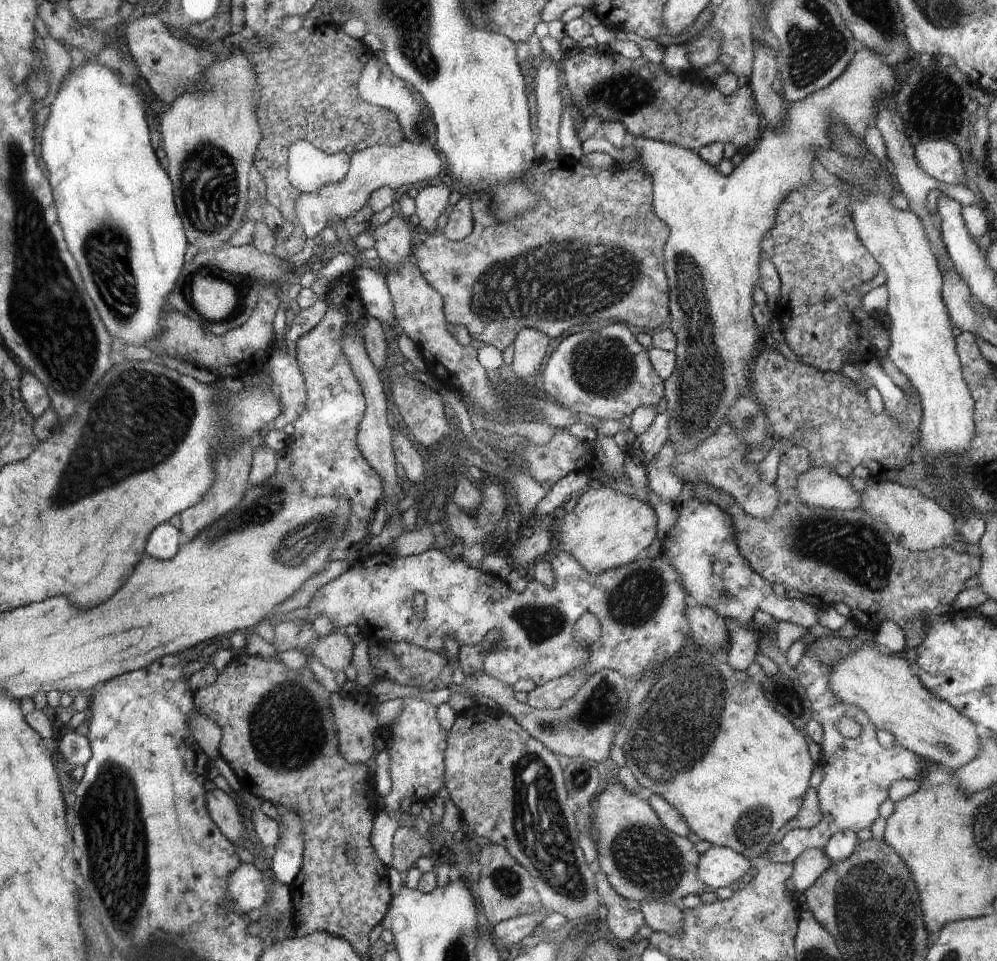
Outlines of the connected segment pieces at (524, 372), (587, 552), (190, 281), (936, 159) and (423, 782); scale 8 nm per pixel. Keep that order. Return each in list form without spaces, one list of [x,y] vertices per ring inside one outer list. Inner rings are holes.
[[[525,327],[518,332],[514,340],[514,361],[510,368],[505,370],[505,374],[510,382],[518,378],[528,377],[537,374],[544,358],[550,353],[550,338],[532,329]]]
[[[592,486],[579,494],[576,508],[570,513],[560,512],[554,517],[553,536],[559,535],[557,545],[560,551],[571,553],[576,561],[589,573],[619,568],[634,563],[639,554],[644,554],[657,539],[658,518],[655,510],[646,501],[638,500],[615,489],[604,486]]]
[[[254,245],[209,249],[197,254],[192,262],[184,264],[180,272],[180,280],[176,280],[176,288],[168,294],[168,304],[186,317],[194,317],[198,324],[203,326],[203,330],[208,330],[215,336],[223,336],[229,331],[244,325],[249,320],[251,313],[259,302],[259,291],[265,285],[272,285],[275,288],[275,294],[280,295],[282,299],[285,297],[288,286],[294,282],[298,282],[298,279],[285,261],[280,261],[276,256],[268,253],[259,252]],[[196,276],[224,280],[232,284],[232,287],[236,290],[239,297],[238,307],[232,316],[228,320],[224,320],[222,324],[206,325],[199,319],[196,313],[196,298],[192,298],[192,290],[196,288]]]
[[[948,140],[922,141],[913,154],[920,167],[935,180],[956,185],[965,182],[964,164],[959,147]]]
[[[404,698],[401,716],[389,726],[387,740],[390,754],[392,791],[382,798],[387,812],[397,812],[405,798],[413,802],[428,802],[438,796],[445,786],[445,761],[447,732],[440,726],[437,708],[429,702],[416,698]]]

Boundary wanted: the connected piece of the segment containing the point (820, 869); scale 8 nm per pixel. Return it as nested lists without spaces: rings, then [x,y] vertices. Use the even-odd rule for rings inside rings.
[[[817,849],[806,850],[794,862],[792,882],[796,887],[796,895],[800,896],[802,892],[808,891],[816,880],[831,866],[829,857],[825,856],[824,851]]]

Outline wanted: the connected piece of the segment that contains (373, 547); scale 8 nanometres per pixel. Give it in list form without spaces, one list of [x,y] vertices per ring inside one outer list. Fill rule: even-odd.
[[[348,323],[343,331],[343,339],[340,345],[344,355],[347,357],[352,373],[361,385],[361,390],[363,391],[365,399],[365,414],[358,428],[357,444],[364,459],[381,478],[382,492],[387,496],[385,505],[388,519],[382,530],[382,534],[380,534],[380,536],[370,536],[370,540],[367,540],[362,546],[362,550],[365,554],[374,555],[389,550],[389,545],[392,541],[404,532],[401,524],[402,513],[398,514],[398,512],[396,512],[396,496],[398,496],[401,491],[400,479],[395,472],[395,463],[398,460],[398,454],[395,454],[393,448],[395,437],[393,436],[393,428],[388,423],[388,398],[386,398],[386,394],[384,394],[384,384],[380,381],[379,370],[373,366],[365,350],[363,336],[352,323]]]

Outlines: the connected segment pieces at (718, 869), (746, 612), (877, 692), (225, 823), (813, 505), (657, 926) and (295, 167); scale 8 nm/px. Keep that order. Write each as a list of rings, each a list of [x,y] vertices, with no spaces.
[[[719,845],[701,854],[697,865],[699,880],[715,889],[735,887],[740,878],[751,872],[748,859]]]
[[[683,494],[675,504],[679,511],[678,523],[662,542],[662,551],[671,561],[681,577],[684,589],[694,604],[711,609],[719,618],[736,620],[740,623],[753,621],[756,610],[773,616],[778,622],[786,621],[803,626],[807,630],[818,629],[818,610],[799,599],[778,598],[773,592],[773,584],[761,578],[742,555],[737,544],[735,527],[731,517],[711,501],[702,501],[692,494]]]
[[[873,642],[857,649],[850,657],[840,660],[831,667],[829,679],[831,692],[845,705],[860,708],[877,728],[885,728],[894,736],[896,743],[910,750],[922,759],[936,765],[949,766],[954,771],[969,764],[981,752],[981,738],[976,732],[976,724],[956,708],[929,692],[916,675],[911,674],[910,666],[899,654],[891,654]]]
[[[218,788],[212,792],[206,792],[204,796],[206,796],[210,818],[220,828],[220,832],[232,842],[232,845],[242,845],[241,839],[245,828],[243,828],[235,801],[229,794]]]
[[[813,465],[797,477],[800,501],[810,509],[850,511],[859,508],[860,494],[850,484],[850,478],[840,477],[832,468]]]
[[[640,901],[639,906],[645,924],[648,924],[652,931],[681,935],[683,914],[680,905],[670,905],[661,901]]]
[[[297,141],[292,144],[288,152],[287,173],[289,184],[298,192],[309,194],[317,192],[326,184],[341,182],[348,174],[351,166],[351,156],[345,151],[326,155],[317,150],[307,141]]]

